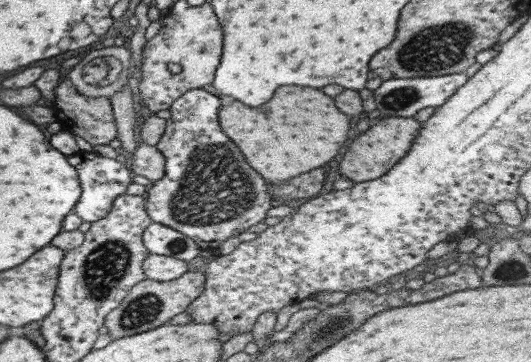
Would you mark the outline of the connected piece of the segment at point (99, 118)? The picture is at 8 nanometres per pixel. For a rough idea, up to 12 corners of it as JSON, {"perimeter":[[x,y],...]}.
{"perimeter":[[66,76],[54,88],[62,129],[92,147],[117,128],[110,101],[76,92]]}

